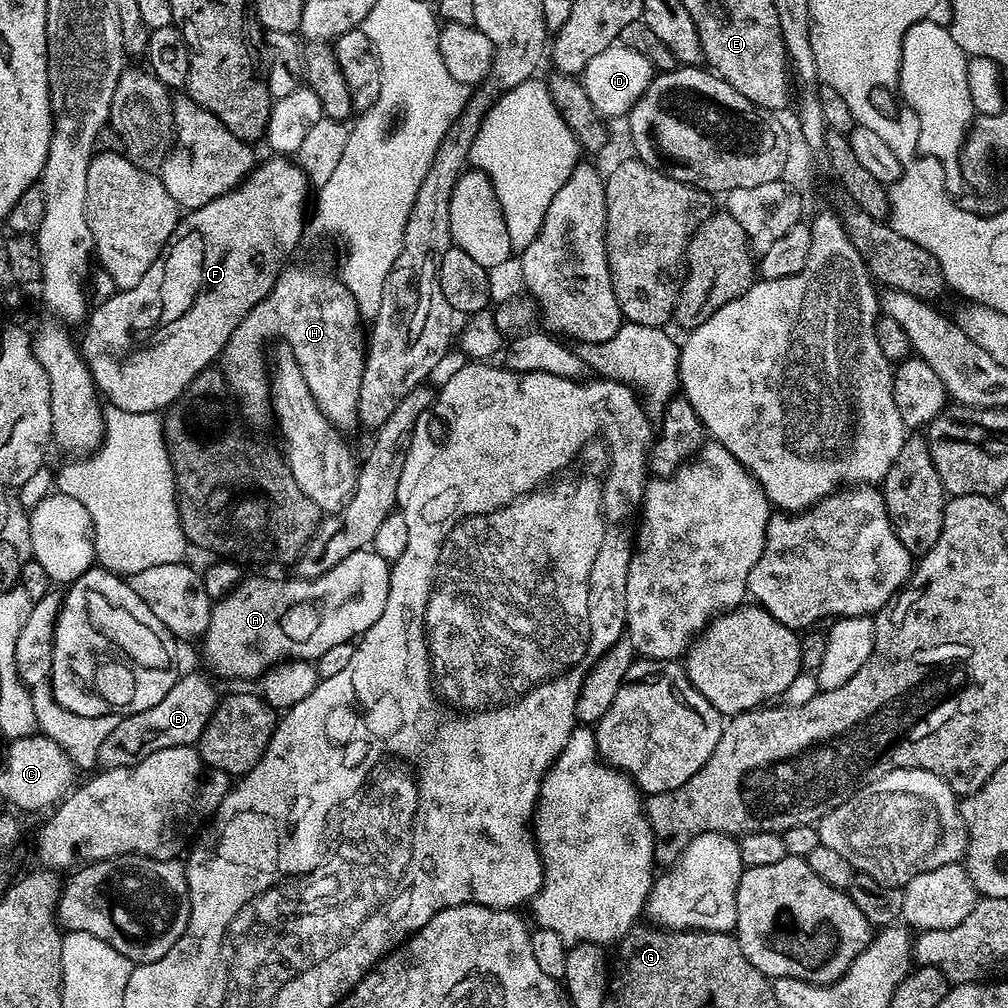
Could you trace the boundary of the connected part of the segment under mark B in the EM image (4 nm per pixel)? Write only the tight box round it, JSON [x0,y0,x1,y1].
[98,675,219,769]

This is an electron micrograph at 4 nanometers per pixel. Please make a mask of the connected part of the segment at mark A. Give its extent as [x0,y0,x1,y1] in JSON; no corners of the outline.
[202,550,392,680]

